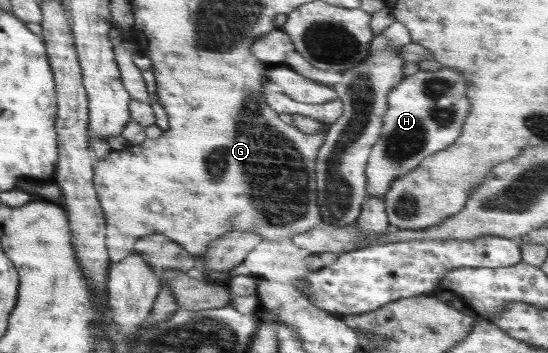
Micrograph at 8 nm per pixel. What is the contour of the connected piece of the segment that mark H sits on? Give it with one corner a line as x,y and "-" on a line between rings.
443,68
436,72
417,72
404,77
394,89
388,93
388,109
382,117
382,129
379,140
372,145
370,157
366,163
367,192
369,198
384,198
390,190
392,182
410,170
414,170
426,156
438,152
452,144
459,138
466,114
470,112
470,102
466,98
466,80
460,80
460,76
452,68

